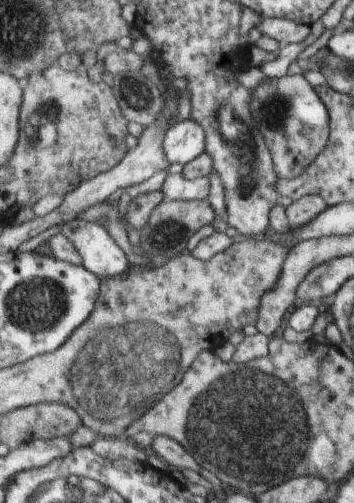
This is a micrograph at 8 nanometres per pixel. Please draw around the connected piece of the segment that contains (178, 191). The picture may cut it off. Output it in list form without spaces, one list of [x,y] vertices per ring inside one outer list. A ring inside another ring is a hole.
[[[184,173],[171,174],[162,189],[166,201],[208,200],[211,196],[211,178],[189,179]]]

